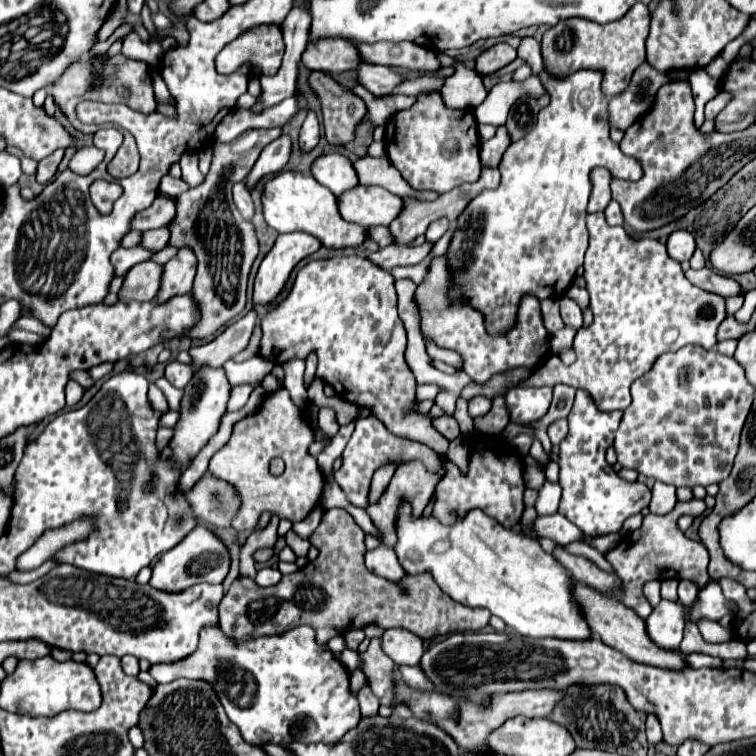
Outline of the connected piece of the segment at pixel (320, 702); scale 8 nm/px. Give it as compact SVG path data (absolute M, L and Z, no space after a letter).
M308 625L296 627L282 635L258 637L256 641L248 643L228 641L220 627L206 629L200 633L200 649L196 649L188 661L178 661L176 665L152 665L148 673L158 683L168 683L176 677L198 677L212 681L212 685L216 685L216 693L220 693L220 701L228 711L230 721L238 725L244 740L252 745L290 745L292 741L334 745L340 741L340 737L344 737L344 733L348 733L348 729L354 729L360 723L360 707L358 699L350 693L348 671L328 647L322 647L314 641L314 633L308 629Z

